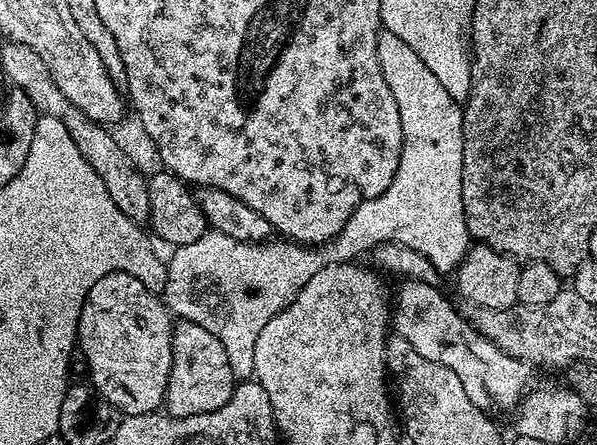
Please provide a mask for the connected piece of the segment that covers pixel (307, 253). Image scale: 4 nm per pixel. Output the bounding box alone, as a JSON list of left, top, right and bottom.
[163,31,471,380]

